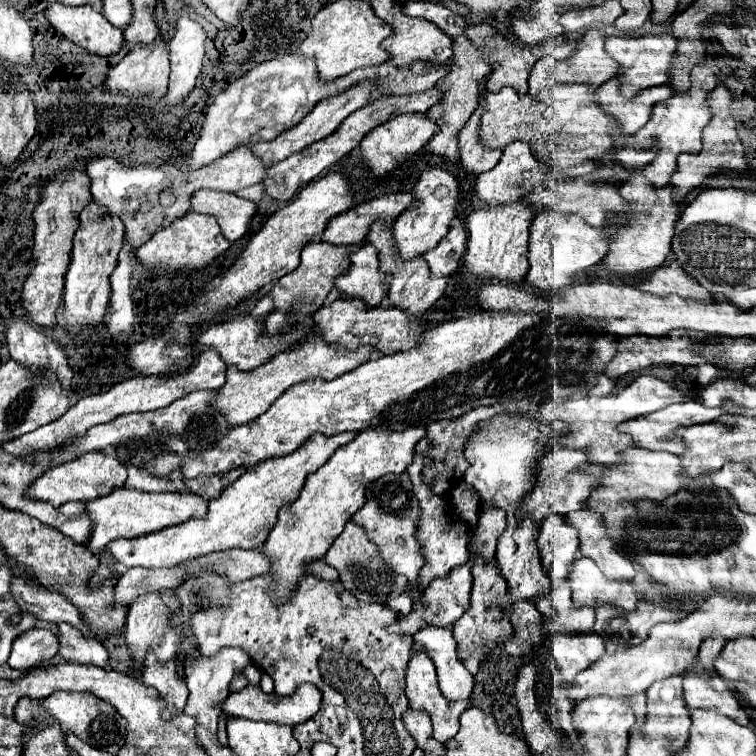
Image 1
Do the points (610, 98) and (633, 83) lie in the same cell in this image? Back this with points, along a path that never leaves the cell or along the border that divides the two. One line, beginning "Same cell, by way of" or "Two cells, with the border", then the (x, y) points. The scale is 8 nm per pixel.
Two cells, with the border (615, 78), (615, 80), (619, 81), (619, 92), (624, 97), (627, 98), (634, 98), (637, 94), (643, 92), (643, 90), (666, 84)

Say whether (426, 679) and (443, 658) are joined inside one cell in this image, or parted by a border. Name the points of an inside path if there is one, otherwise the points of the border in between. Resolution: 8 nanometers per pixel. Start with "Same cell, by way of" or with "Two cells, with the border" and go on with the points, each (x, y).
Two cells, with the border (425, 652), (431, 657), (436, 666), (438, 685), (444, 697), (448, 701), (464, 700), (469, 702)

